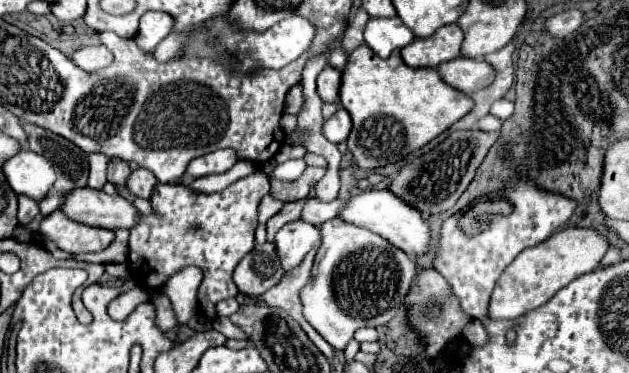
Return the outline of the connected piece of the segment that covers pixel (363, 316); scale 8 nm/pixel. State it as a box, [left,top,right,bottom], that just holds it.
[301,219,415,351]

